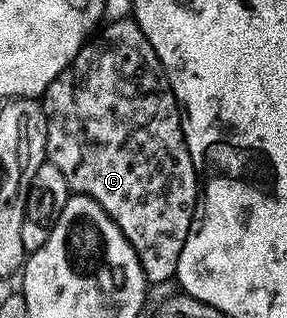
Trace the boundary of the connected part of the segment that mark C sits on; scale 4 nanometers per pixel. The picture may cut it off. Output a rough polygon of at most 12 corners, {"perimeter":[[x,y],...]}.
{"perimeter":[[135,20],[42,97],[47,163],[176,274],[198,173]]}

